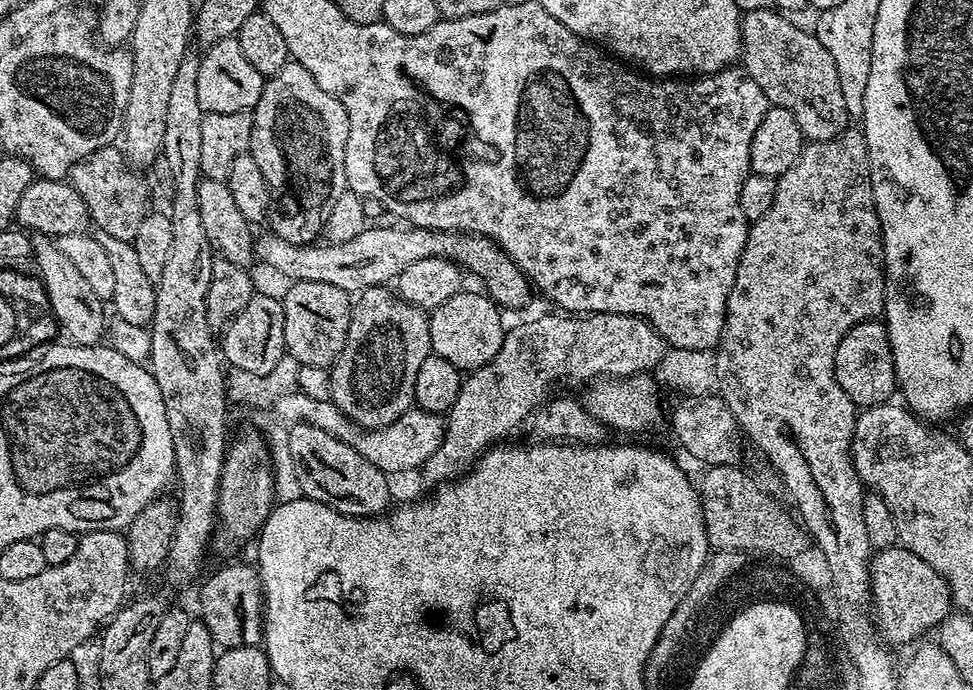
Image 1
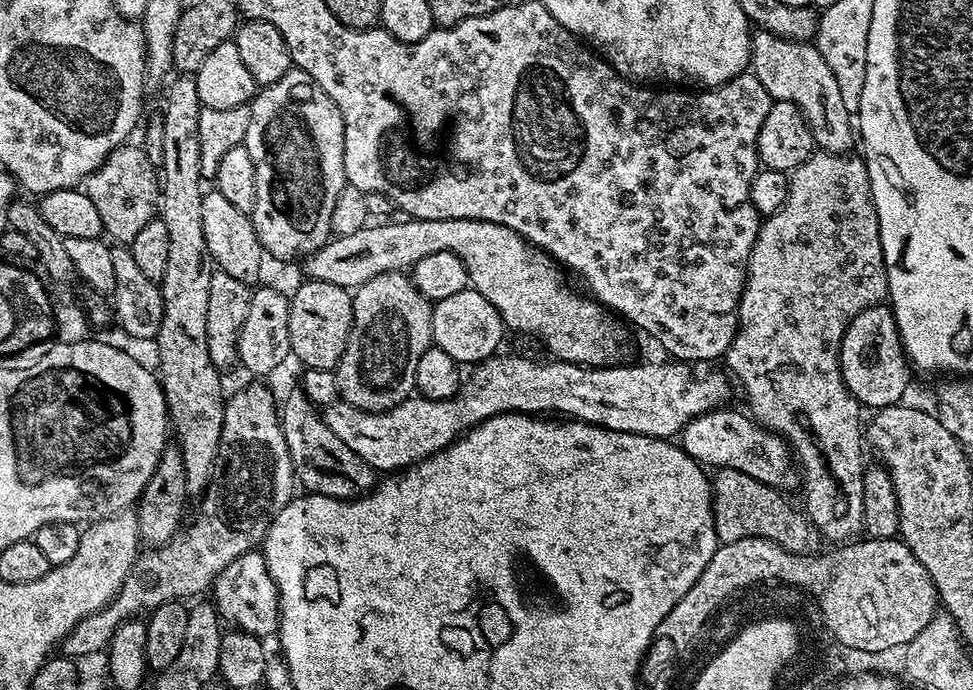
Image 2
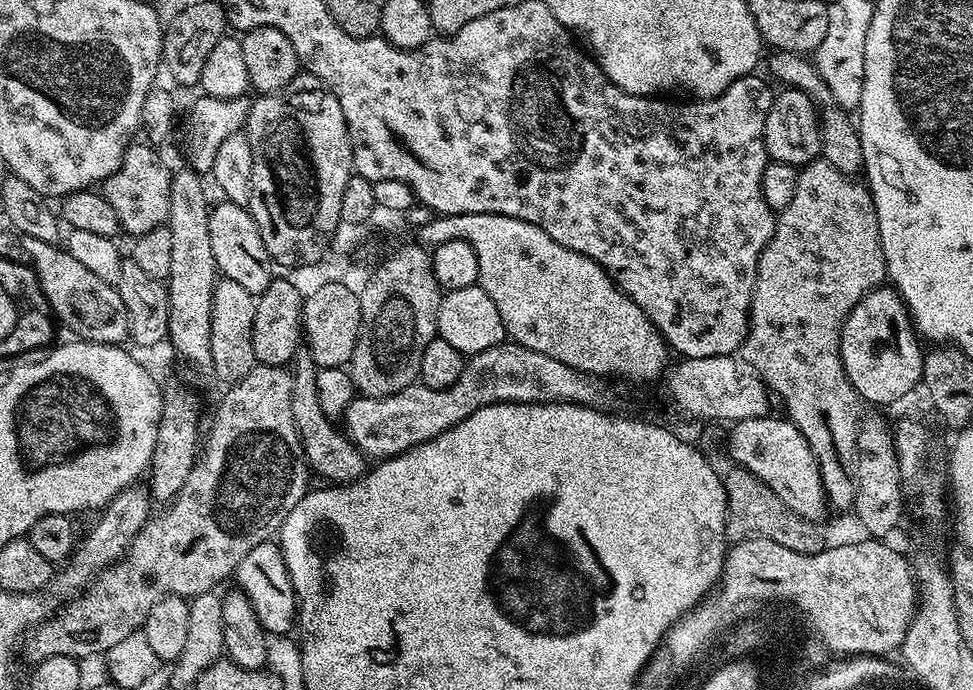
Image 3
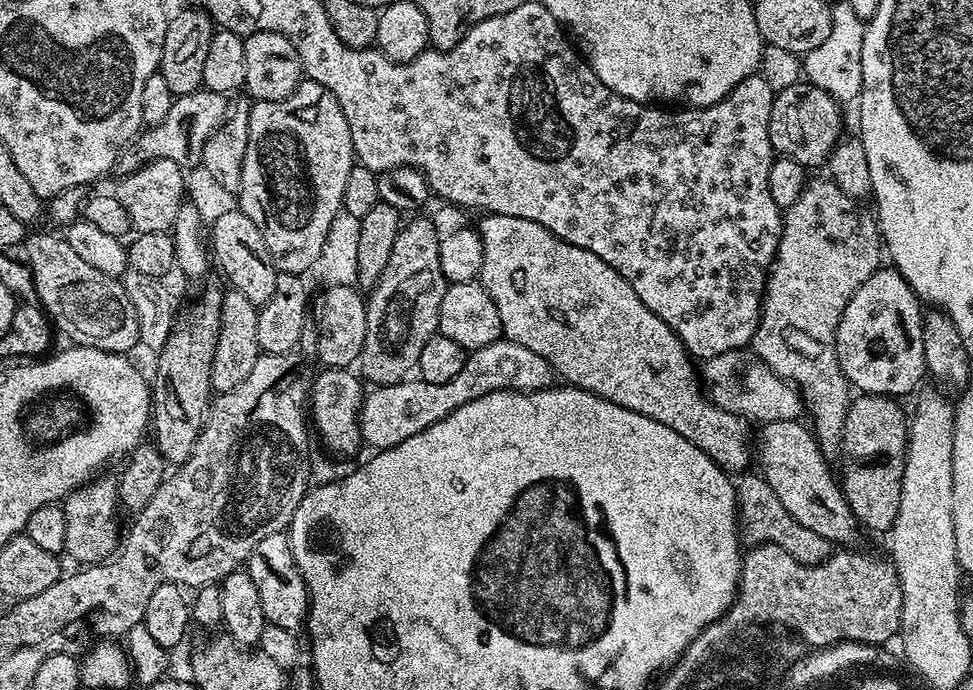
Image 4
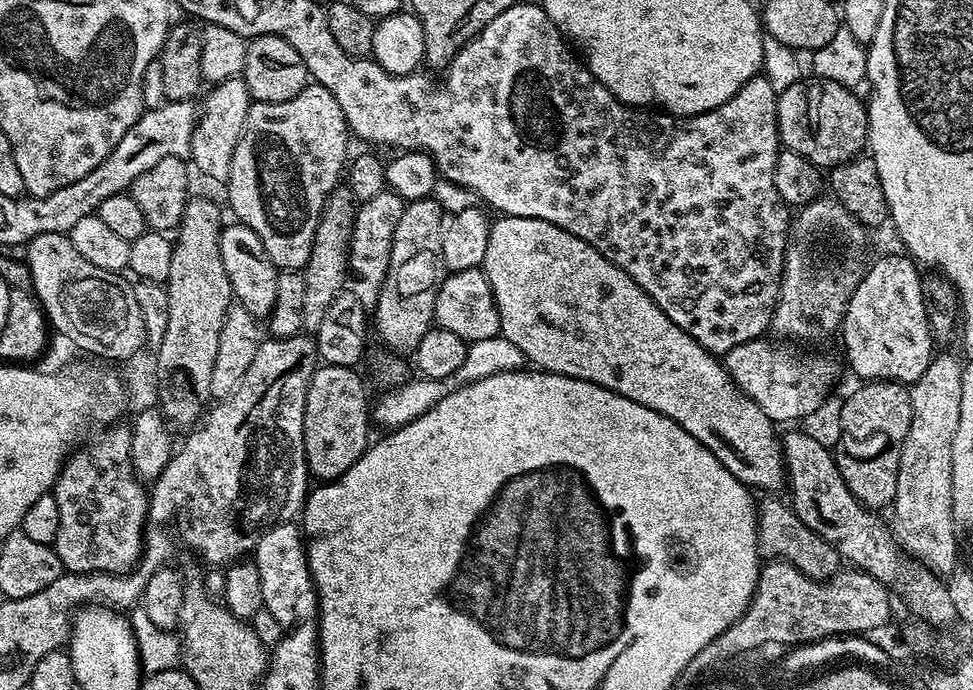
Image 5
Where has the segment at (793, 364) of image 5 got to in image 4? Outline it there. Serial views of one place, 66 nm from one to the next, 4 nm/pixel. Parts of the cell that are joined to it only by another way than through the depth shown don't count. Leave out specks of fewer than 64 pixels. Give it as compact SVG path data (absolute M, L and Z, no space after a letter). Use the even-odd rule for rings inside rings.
M743 351L727 352L711 356L703 361L702 380L706 392L719 408L738 412L749 421L760 420L764 424L783 420L800 420L806 409L799 391L787 380L782 379L770 366L760 360L744 357ZM704 367L704 368L703 368Z

